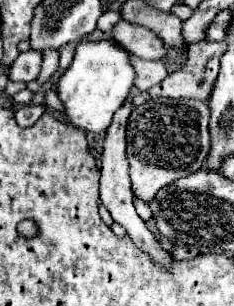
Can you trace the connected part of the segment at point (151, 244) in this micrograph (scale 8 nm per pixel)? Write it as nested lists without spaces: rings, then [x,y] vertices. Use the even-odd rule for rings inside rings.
[[[133,92],[129,94],[129,98],[125,100],[125,104],[115,112],[113,116],[113,124],[111,128],[107,130],[107,136],[105,136],[105,148],[103,148],[103,154],[101,154],[101,186],[99,186],[99,198],[101,198],[101,204],[109,210],[109,214],[113,216],[113,220],[117,224],[121,224],[127,234],[131,236],[131,240],[143,250],[147,252],[155,262],[167,266],[171,264],[171,256],[159,246],[157,238],[153,236],[153,232],[147,228],[147,224],[139,218],[139,214],[135,212],[135,206],[133,206],[133,196],[131,196],[131,182],[129,182],[129,176],[127,176],[127,158],[125,158],[125,126],[127,126],[127,118],[133,110]]]

